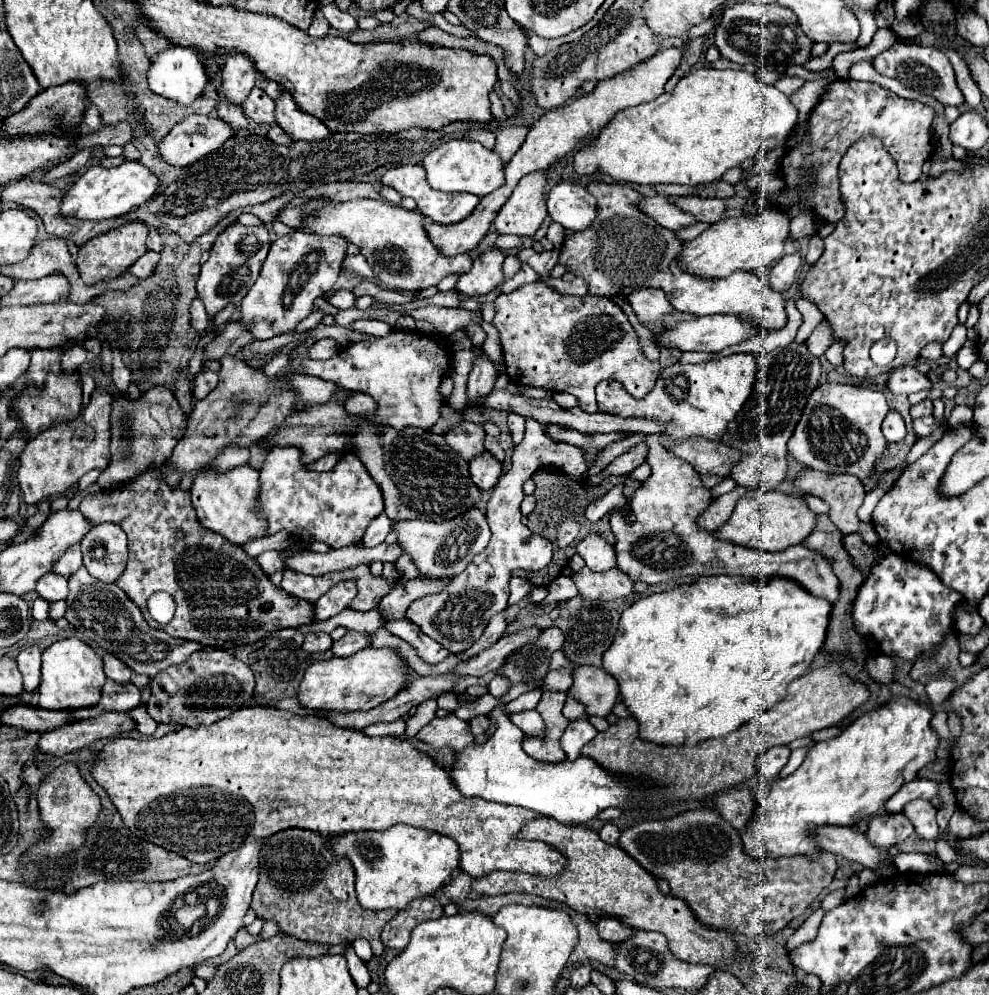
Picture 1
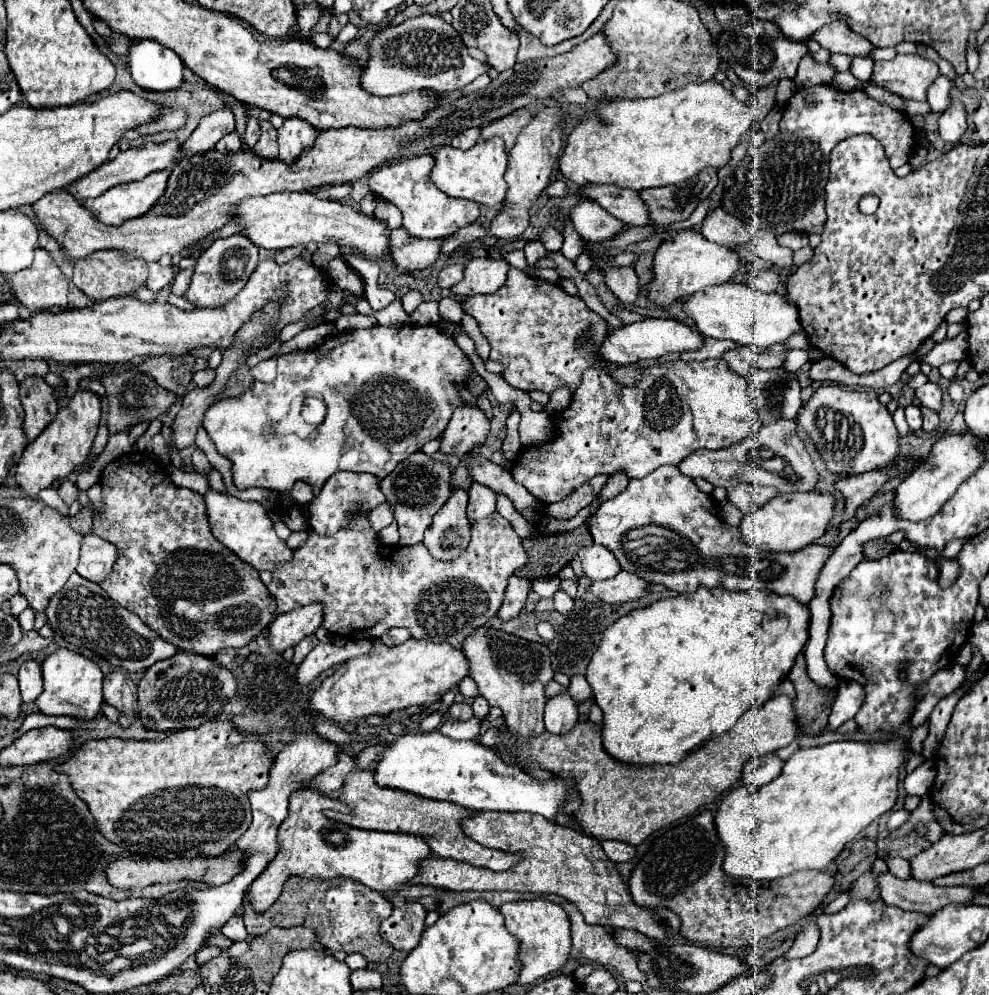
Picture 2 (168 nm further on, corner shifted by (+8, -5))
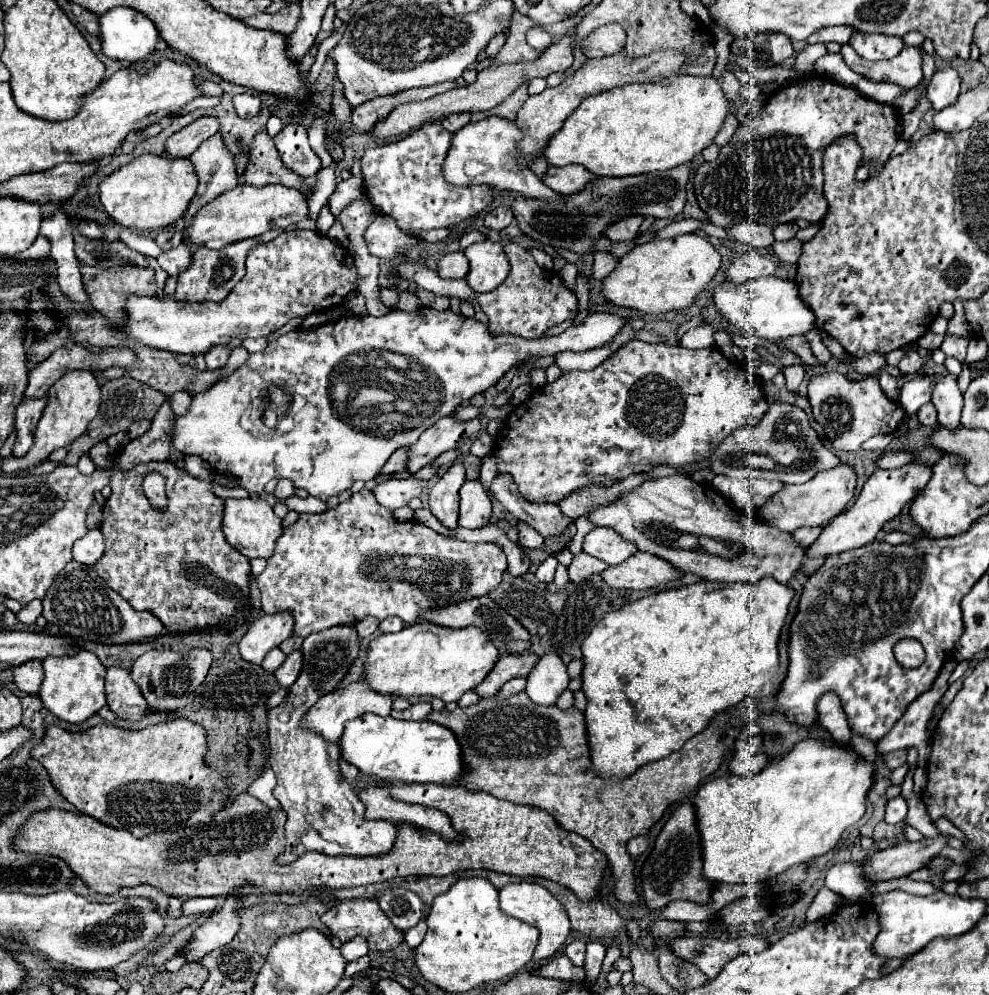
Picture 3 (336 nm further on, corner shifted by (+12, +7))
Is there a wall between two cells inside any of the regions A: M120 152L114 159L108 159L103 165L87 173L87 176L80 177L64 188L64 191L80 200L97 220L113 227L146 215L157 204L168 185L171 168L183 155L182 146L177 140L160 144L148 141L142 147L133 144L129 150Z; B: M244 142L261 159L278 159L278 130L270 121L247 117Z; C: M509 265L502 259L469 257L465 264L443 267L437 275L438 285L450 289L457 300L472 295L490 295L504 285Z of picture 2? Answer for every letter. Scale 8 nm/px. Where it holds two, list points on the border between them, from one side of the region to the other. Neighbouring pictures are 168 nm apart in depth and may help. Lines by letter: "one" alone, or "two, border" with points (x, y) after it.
A: two, border (170, 169), (168, 167), (154, 170), (138, 180), (115, 184), (97, 196), (80, 201)
B: two, border (260, 120), (260, 134), (252, 148)
C: two, border (465, 264), (462, 278), (450, 289)

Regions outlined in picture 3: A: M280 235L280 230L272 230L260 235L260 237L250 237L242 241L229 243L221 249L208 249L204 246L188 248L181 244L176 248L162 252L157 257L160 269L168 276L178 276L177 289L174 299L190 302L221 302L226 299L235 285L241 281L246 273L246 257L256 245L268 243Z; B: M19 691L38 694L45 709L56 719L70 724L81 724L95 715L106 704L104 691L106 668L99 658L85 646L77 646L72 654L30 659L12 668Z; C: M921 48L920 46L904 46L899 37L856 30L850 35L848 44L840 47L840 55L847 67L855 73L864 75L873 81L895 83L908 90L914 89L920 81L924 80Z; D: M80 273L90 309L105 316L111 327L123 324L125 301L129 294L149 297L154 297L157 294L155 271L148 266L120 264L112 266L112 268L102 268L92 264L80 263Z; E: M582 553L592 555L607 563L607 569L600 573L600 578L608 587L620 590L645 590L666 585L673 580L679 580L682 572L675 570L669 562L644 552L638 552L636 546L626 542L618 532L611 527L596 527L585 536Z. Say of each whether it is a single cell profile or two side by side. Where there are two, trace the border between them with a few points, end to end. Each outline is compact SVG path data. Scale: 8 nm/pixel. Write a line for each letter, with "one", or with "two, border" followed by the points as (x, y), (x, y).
A: two, border (194, 249), (189, 264), (177, 275)
B: two, border (40, 660), (43, 679), (38, 688), (38, 693)
C: two, border (847, 44), (867, 60), (881, 60), (895, 56), (904, 46)
D: one
E: two, border (638, 552), (631, 554), (617, 564), (608, 566)

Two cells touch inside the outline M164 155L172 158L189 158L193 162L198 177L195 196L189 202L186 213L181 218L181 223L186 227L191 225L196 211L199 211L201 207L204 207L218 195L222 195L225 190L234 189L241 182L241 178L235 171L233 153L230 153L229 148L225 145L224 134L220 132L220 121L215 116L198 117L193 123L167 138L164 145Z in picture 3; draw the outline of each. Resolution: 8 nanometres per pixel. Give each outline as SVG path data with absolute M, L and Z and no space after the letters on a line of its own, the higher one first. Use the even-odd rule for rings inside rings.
M215 116L198 117L193 123L183 127L167 138L164 155L172 158L188 158L204 141L220 132L220 121Z
M222 132L215 133L204 141L188 158L193 162L198 185L195 196L181 218L181 223L186 227L191 225L196 211L218 195L222 195L225 190L234 189L241 182L235 171L233 153L230 153L225 145Z

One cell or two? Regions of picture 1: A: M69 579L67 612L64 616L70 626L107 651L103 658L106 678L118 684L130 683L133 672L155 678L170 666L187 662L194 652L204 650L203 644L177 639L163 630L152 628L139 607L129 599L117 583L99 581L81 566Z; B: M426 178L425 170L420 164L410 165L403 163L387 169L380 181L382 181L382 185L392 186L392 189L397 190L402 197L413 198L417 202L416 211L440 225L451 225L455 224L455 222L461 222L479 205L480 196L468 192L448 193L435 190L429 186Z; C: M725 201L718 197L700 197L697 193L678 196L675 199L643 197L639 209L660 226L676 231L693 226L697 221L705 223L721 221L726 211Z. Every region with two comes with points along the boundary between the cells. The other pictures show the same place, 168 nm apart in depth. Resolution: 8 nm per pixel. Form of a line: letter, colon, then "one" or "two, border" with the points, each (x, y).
A: two, border (107, 653), (111, 653), (122, 660), (133, 671)
B: one
C: two, border (673, 199), (673, 202), (678, 207), (688, 211), (698, 220)

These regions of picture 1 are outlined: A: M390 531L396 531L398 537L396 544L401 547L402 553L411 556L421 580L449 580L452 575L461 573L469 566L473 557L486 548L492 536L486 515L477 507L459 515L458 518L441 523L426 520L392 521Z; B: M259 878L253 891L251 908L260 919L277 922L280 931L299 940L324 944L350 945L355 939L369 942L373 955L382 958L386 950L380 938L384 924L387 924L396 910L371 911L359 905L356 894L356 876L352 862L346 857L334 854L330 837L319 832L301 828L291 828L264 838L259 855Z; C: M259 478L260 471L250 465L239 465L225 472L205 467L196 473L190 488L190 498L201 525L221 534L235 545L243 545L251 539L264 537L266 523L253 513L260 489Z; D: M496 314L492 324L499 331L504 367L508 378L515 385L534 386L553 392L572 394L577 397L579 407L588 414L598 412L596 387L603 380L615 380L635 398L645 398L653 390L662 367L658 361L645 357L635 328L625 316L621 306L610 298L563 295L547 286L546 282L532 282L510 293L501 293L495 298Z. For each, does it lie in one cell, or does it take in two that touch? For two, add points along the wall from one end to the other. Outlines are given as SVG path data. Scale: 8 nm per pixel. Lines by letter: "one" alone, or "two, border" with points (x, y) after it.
A: one
B: one
C: one
D: one

